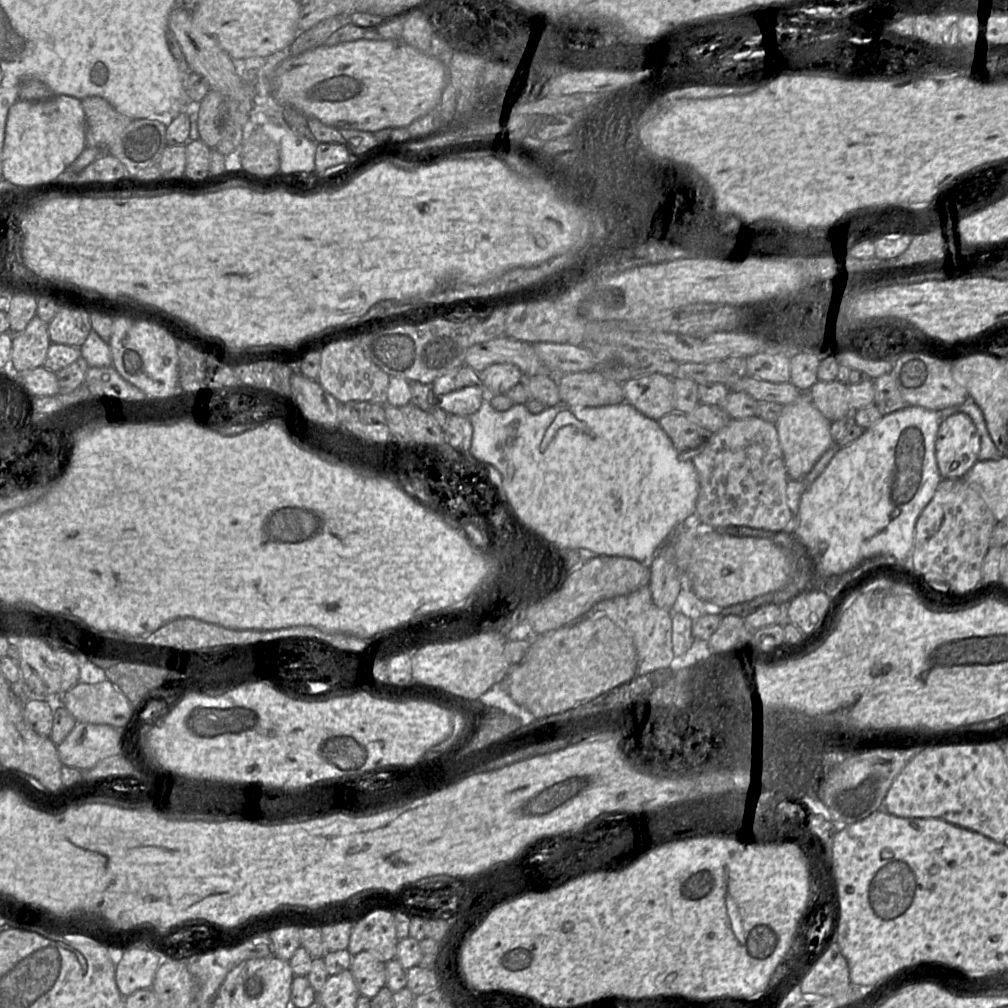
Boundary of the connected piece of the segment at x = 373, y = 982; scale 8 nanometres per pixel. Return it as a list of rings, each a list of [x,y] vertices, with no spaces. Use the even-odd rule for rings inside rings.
[[[368,952],[352,956],[349,970],[361,996],[372,999],[385,987],[385,965]]]

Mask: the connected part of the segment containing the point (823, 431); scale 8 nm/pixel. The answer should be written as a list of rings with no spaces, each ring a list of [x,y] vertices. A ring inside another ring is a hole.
[[[804,394],[795,402],[785,405],[774,425],[783,452],[788,479],[803,479],[834,443],[830,434],[831,422],[812,404],[808,394]]]

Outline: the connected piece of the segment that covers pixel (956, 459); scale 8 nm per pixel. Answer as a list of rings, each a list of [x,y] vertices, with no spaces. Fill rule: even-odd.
[[[955,413],[944,419],[935,440],[935,458],[942,479],[962,479],[978,461],[980,436],[971,418]]]

